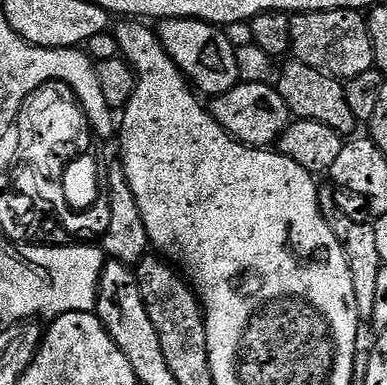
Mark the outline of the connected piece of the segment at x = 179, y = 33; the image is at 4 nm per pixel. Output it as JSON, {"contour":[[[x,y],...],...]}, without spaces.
{"contour":[[[163,18],[157,23],[156,33],[164,52],[168,52],[199,95],[215,98],[240,82],[238,54],[225,29],[195,18]]]}

